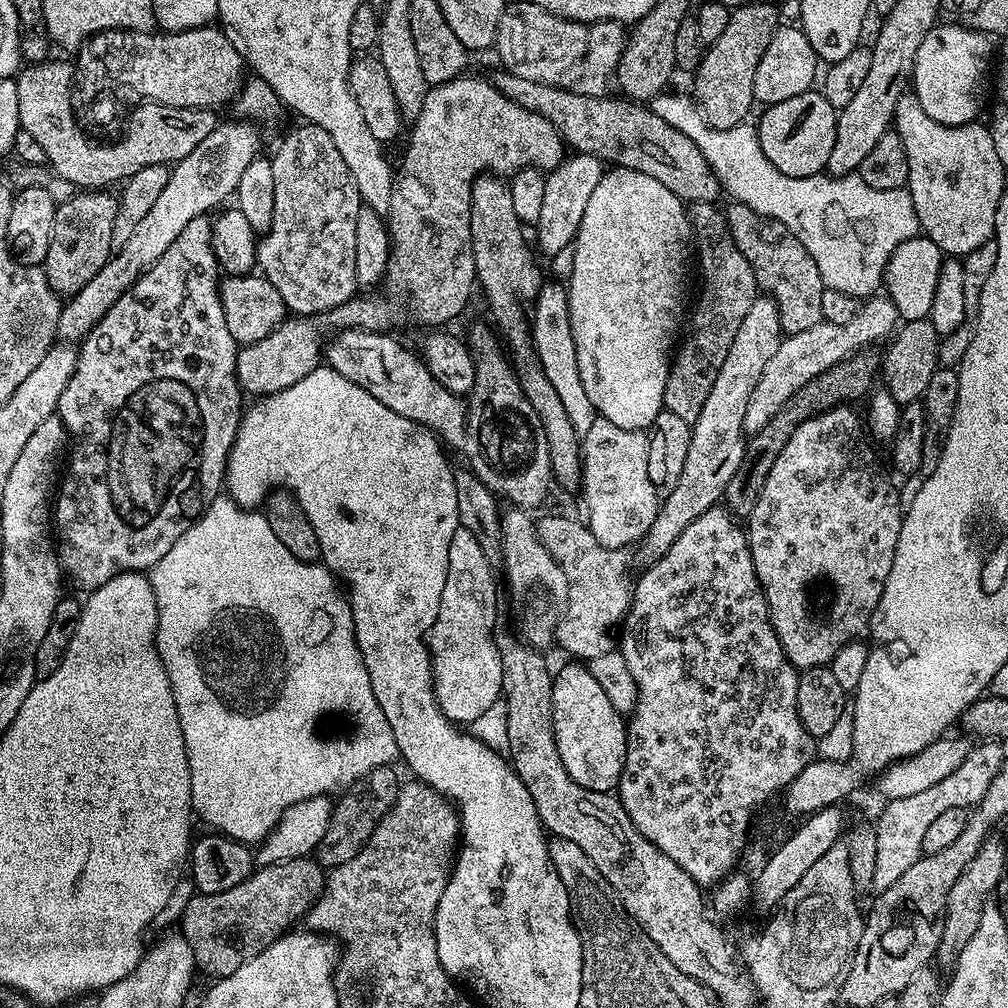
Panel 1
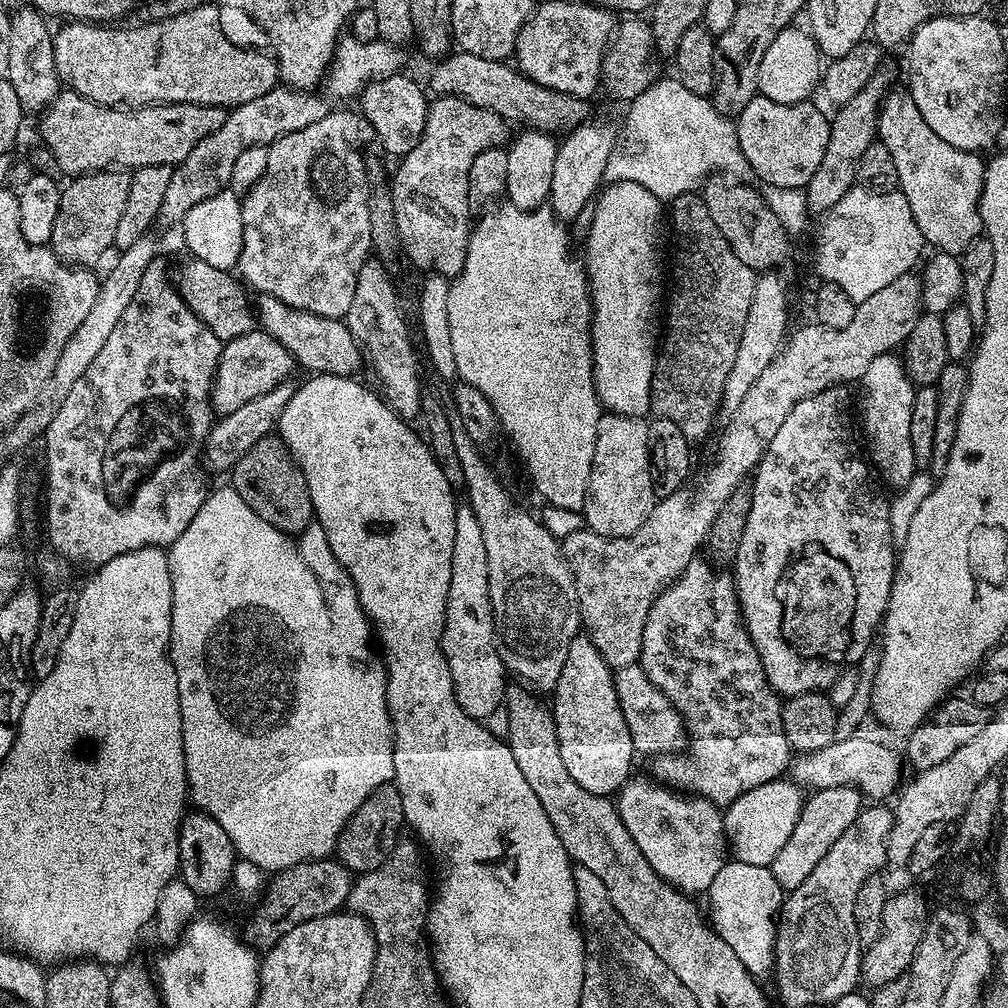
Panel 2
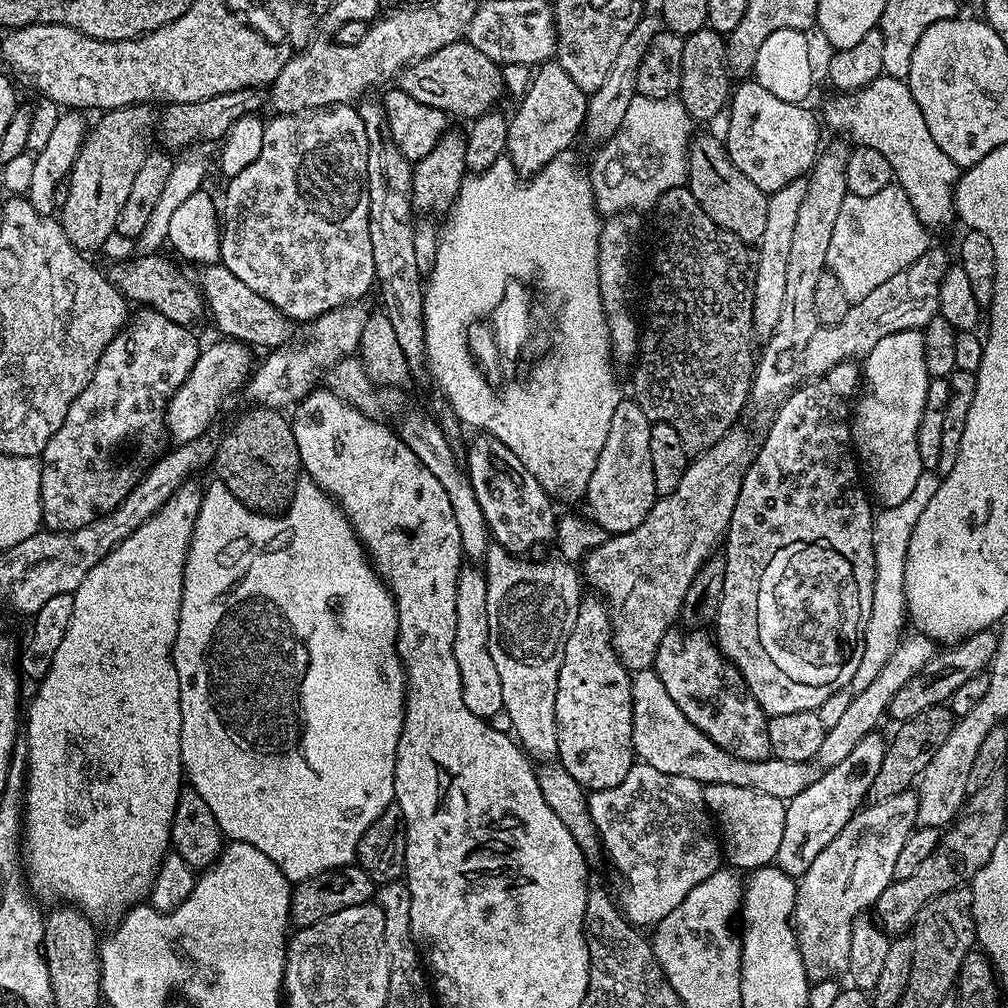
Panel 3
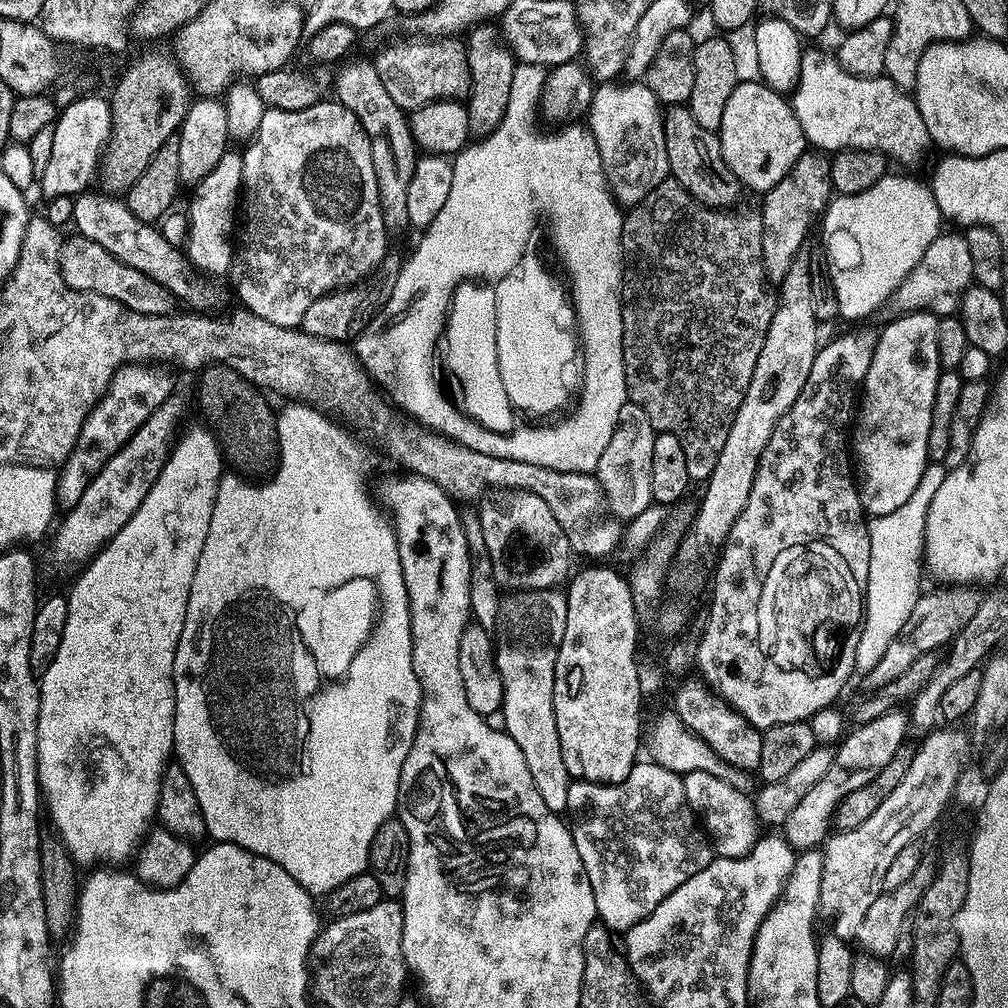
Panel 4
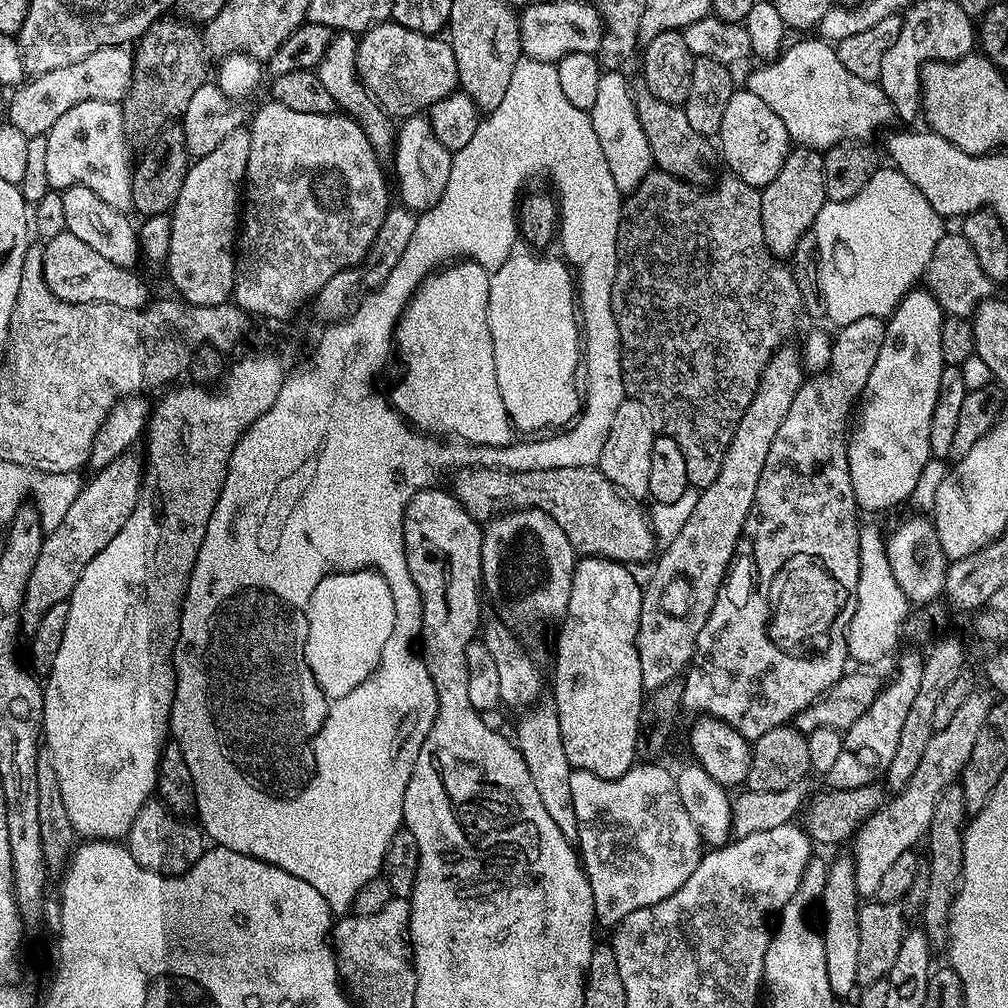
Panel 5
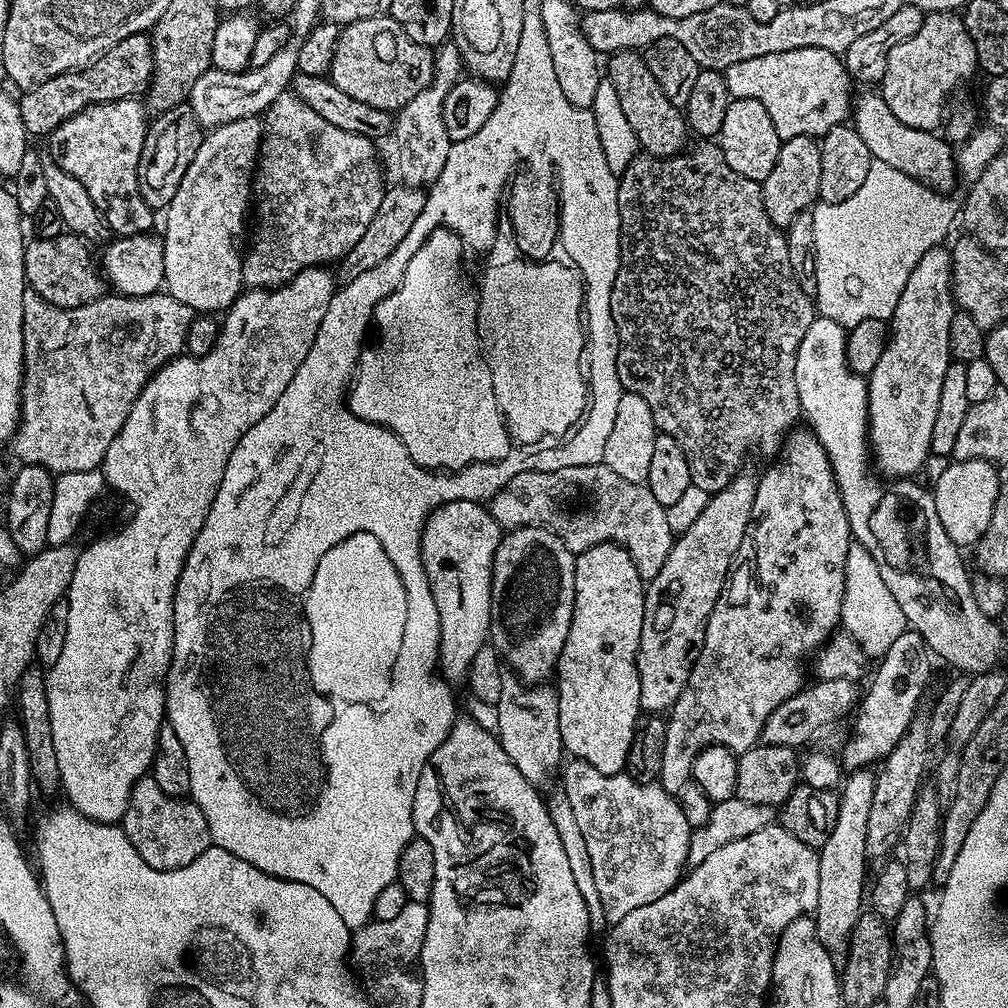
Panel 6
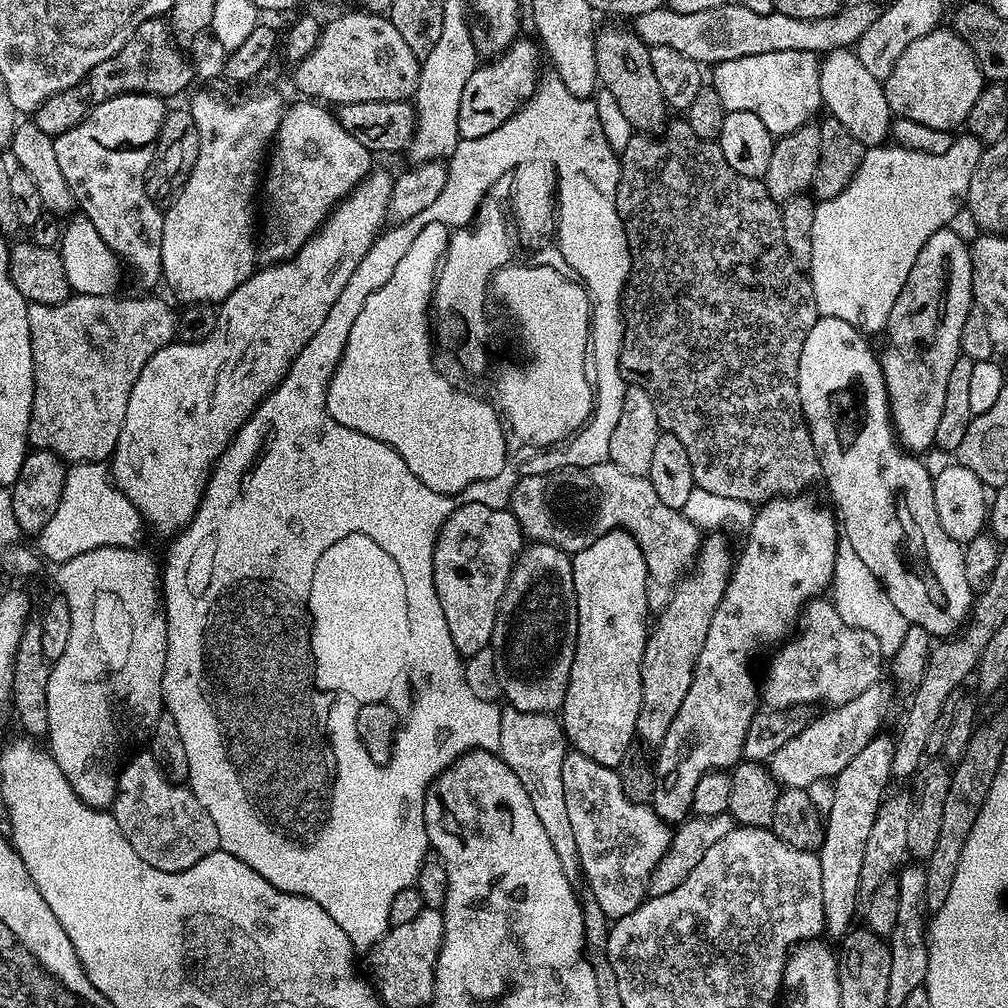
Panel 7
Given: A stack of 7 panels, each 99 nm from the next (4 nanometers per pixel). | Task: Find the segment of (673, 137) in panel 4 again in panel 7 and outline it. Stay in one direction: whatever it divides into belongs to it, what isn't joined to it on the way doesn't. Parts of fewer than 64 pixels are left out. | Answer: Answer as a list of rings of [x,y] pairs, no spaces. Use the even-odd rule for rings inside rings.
[[[604,28],[595,33],[596,61],[598,62],[599,83],[608,88],[614,98],[618,98],[618,107],[622,114],[632,123],[633,129],[640,134],[656,134],[669,123],[670,109],[662,94],[662,86],[658,86],[658,78],[654,78],[654,62],[650,62],[650,47],[636,36],[635,31],[624,28]]]

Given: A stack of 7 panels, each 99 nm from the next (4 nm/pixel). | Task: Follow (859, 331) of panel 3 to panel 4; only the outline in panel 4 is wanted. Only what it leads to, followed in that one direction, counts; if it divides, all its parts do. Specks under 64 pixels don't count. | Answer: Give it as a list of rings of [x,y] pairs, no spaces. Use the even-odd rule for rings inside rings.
[[[945,231],[936,236],[930,246],[926,246],[926,254],[906,274],[906,278],[896,288],[890,299],[893,313],[931,312],[933,317],[953,315],[960,307],[960,298],[973,283],[972,263],[970,262],[970,246],[966,246],[963,235]]]

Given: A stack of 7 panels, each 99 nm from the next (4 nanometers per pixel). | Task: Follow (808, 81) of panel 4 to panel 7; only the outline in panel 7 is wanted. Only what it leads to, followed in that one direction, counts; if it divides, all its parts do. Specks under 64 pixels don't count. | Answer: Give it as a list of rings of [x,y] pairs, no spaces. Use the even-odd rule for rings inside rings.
[[[771,52],[770,54],[754,54],[750,58],[738,58],[730,62],[715,65],[710,72],[710,86],[722,98],[725,113],[754,112],[770,130],[773,138],[788,136],[802,125],[813,119],[816,111],[821,111],[824,98],[820,93],[820,60],[815,52]]]

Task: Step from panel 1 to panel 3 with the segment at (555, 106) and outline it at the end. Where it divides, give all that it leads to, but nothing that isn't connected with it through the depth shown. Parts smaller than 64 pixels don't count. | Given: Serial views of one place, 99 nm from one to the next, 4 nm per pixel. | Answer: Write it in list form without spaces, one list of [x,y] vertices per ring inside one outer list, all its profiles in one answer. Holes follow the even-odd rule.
[[[467,39],[442,46],[442,50],[430,54],[430,58],[422,58],[405,68],[398,77],[398,87],[410,94],[410,98],[418,98],[418,102],[426,102],[426,106],[447,112],[449,117],[461,116],[464,122],[493,111],[499,105],[496,103],[506,96],[501,65],[486,58],[486,54]]]

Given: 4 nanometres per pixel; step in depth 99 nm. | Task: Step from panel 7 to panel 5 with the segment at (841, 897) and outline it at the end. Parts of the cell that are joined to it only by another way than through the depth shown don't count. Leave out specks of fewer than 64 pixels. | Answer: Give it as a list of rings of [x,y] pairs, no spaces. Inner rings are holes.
[[[844,854],[828,865],[828,877],[824,895],[818,901],[824,907],[824,949],[826,950],[826,978],[830,978],[833,997],[848,996],[857,991],[858,985],[858,893],[856,890],[856,870],[852,867],[851,855]]]

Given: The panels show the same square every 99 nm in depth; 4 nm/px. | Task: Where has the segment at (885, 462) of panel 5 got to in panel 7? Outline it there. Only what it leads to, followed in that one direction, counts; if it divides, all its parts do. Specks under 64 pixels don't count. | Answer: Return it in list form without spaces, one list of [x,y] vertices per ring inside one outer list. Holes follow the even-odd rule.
[[[941,230],[934,233],[926,242],[926,246],[922,250],[918,250],[918,258],[916,264],[910,266],[910,274],[906,286],[902,286],[902,294],[898,298],[898,302],[894,302],[894,310],[888,319],[888,327],[886,329],[886,337],[888,336],[888,345],[884,348],[884,356],[882,352],[882,367],[884,370],[884,385],[888,391],[888,410],[892,418],[892,426],[896,433],[897,441],[909,453],[924,454],[933,447],[932,432],[938,430],[938,418],[940,417],[940,400],[946,398],[946,374],[948,368],[954,366],[958,355],[958,345],[962,338],[962,322],[964,321],[965,312],[969,312],[974,307],[972,298],[972,254],[969,251],[969,241],[963,240],[958,233],[953,230]]]

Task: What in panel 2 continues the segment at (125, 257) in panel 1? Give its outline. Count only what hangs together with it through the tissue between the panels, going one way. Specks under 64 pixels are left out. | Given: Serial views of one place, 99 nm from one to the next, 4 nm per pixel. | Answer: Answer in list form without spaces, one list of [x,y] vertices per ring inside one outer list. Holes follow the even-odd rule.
[[[277,86],[262,94],[262,98],[254,98],[254,102],[239,104],[228,112],[226,122],[214,130],[186,158],[181,164],[175,165],[170,178],[170,187],[166,189],[166,198],[162,198],[160,216],[163,219],[183,221],[191,208],[198,206],[206,198],[225,191],[232,183],[234,162],[242,150],[250,150],[250,146],[265,146],[273,144],[278,138],[286,134],[294,134],[294,130],[302,130],[311,126],[322,118],[326,118],[330,111],[328,100],[319,96],[316,90],[301,90],[287,86]]]

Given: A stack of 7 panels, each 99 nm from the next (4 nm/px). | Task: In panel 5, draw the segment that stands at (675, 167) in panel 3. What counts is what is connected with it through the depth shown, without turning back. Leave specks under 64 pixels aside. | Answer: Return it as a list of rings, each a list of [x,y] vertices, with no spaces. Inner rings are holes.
[[[608,70],[601,75],[598,98],[594,98],[590,115],[594,134],[598,134],[598,146],[602,146],[606,166],[610,166],[610,178],[614,178],[614,186],[621,194],[627,194],[638,187],[648,172],[653,171],[654,165],[652,151],[646,142],[646,130],[642,130],[642,122],[636,113],[633,89],[628,89],[622,73],[620,70]]]

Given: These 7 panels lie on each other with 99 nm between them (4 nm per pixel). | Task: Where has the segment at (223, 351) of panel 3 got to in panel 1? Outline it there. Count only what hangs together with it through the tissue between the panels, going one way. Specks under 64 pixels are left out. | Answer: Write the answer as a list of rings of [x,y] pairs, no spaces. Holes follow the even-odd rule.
[[[368,294],[365,300],[353,298],[334,310],[322,312],[319,316],[298,316],[285,318],[266,338],[258,342],[245,344],[236,353],[236,381],[241,389],[252,398],[269,396],[275,392],[294,386],[306,374],[321,367],[322,349],[327,345],[333,333],[344,332],[347,328],[362,328],[365,332],[383,333],[388,324],[388,308],[380,300],[374,300]]]

